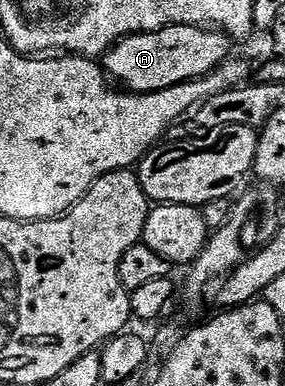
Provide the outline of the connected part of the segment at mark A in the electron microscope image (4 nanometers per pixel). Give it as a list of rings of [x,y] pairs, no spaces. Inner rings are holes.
[[[166,26],[148,34],[128,34],[107,51],[101,65],[108,79],[124,91],[148,94],[203,78],[227,61],[232,53],[231,45],[232,39],[218,28]]]

